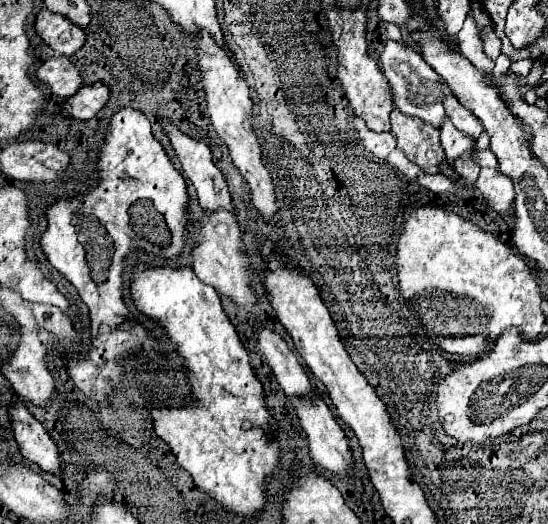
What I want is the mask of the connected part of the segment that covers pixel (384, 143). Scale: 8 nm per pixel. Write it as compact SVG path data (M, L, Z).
M355 119L355 129L363 147L369 149L375 157L387 157L395 149L395 137L391 137L391 133L373 133L367 129L363 119Z

